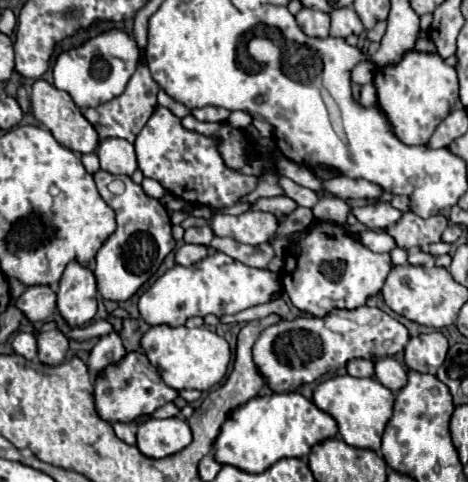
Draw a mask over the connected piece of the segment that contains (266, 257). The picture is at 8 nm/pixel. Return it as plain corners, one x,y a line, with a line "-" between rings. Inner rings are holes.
216,236
210,242
210,246
218,252
228,254
230,258
234,258
246,266
252,266
252,268
266,268
266,264
276,256
270,242
264,242
260,246
248,246
248,244
236,242
234,238
218,238

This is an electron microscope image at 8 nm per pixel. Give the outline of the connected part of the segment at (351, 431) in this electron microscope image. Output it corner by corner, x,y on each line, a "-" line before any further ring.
338,374
328,380
324,380
314,390
314,404
330,414
338,422
338,432
344,442
356,448
368,448
380,452
380,442
384,434
384,426
388,424
388,418
392,418
392,406
394,406
394,392
382,386
374,378
354,378
348,374

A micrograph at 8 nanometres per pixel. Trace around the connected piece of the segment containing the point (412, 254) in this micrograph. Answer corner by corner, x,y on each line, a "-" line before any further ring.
410,248
408,250
408,262
410,264
422,264
422,266
432,266
436,258
430,252
424,252
422,248

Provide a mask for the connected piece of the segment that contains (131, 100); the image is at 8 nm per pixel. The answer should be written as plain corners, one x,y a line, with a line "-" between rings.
142,58
138,62
138,68
134,72
134,76
130,78
124,94
120,94
118,98
106,102
106,104
100,104
96,108
84,108
82,114
86,116
86,120
96,128
100,140
104,138
124,138
128,142
134,144
136,136
140,134
140,130
144,128
144,124
148,122
148,118
154,114
158,102
156,102
156,94
158,94
158,84
154,82
148,66
146,66
146,60

